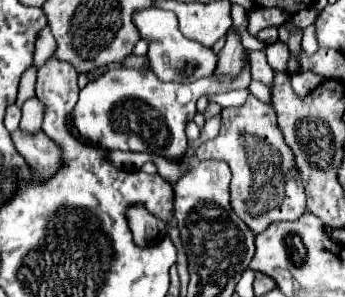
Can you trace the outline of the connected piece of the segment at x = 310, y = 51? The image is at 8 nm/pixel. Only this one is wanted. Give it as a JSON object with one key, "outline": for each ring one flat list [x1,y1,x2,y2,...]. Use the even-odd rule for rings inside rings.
{"outline":[[311,25,311,35,303,35,302,38,302,49,306,55,313,55,318,49,318,43,316,40,315,26]]}

